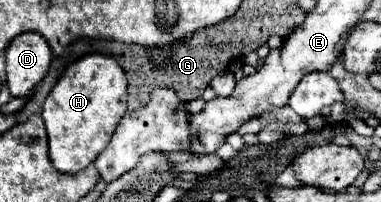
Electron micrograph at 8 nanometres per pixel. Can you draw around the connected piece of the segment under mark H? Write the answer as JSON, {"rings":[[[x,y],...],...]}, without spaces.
{"rings":[[[90,53],[74,61],[48,93],[42,119],[48,131],[50,161],[60,173],[86,169],[110,143],[118,121],[126,113],[126,73],[116,59]]]}

